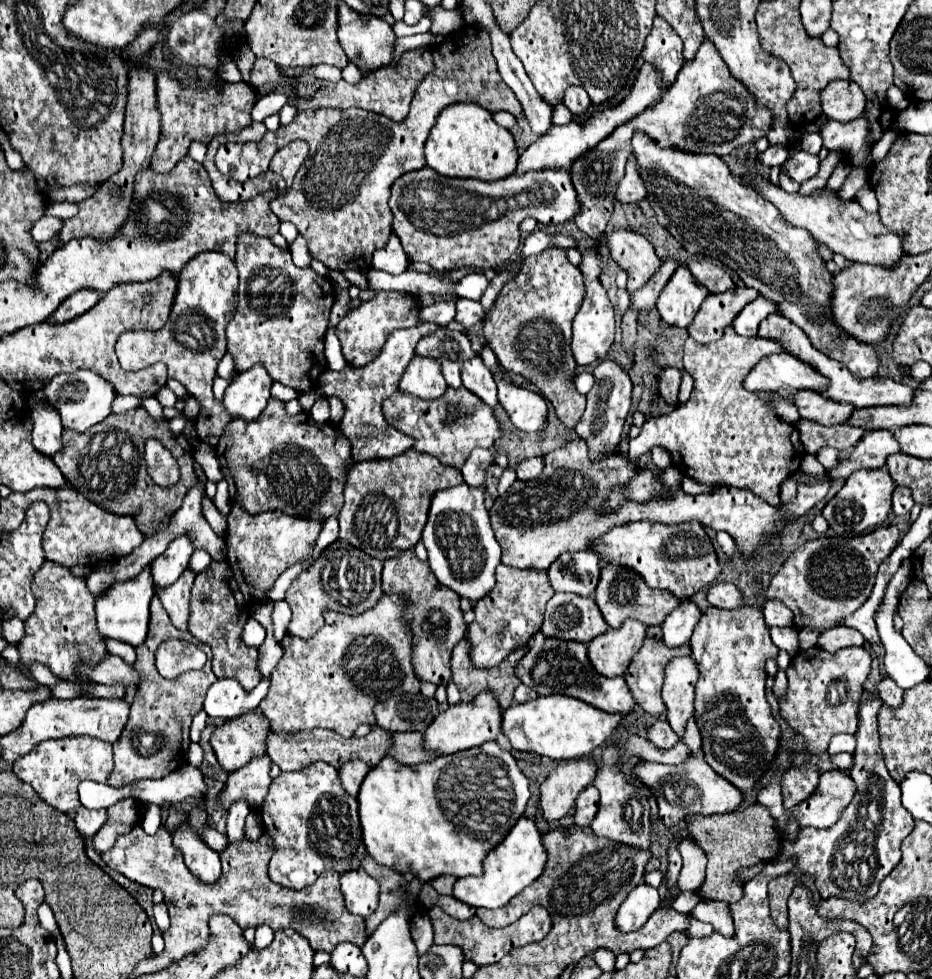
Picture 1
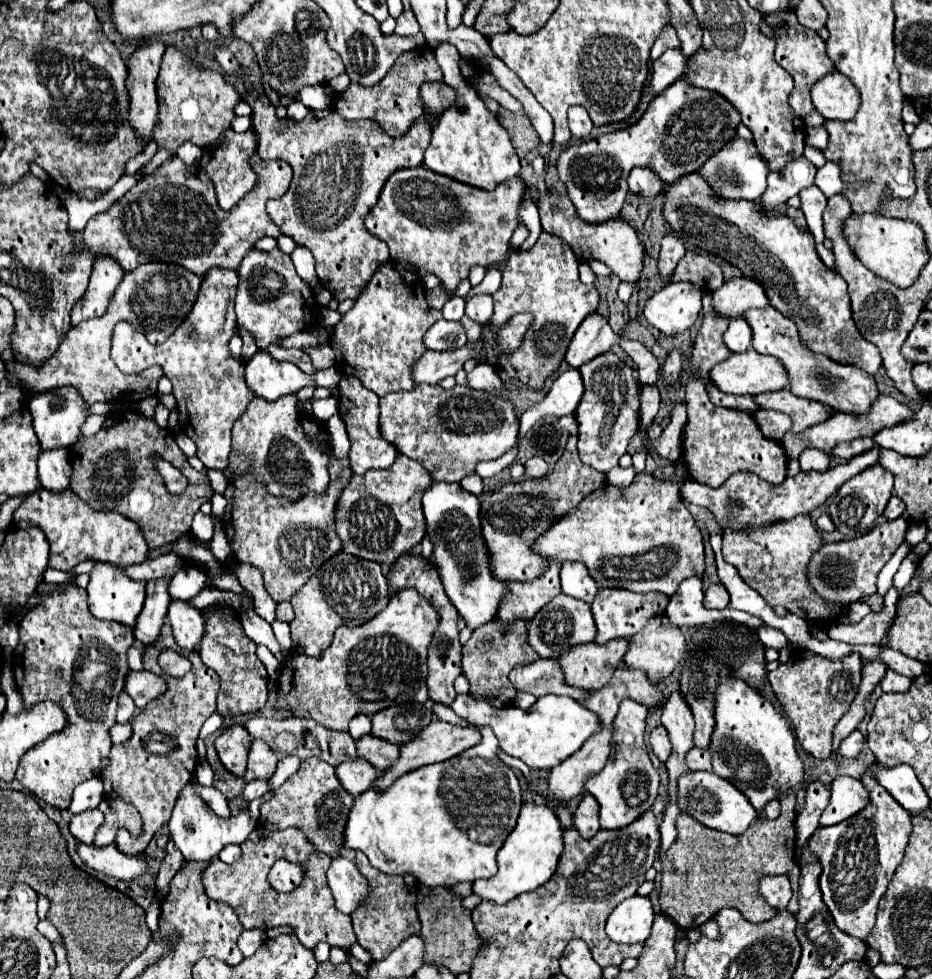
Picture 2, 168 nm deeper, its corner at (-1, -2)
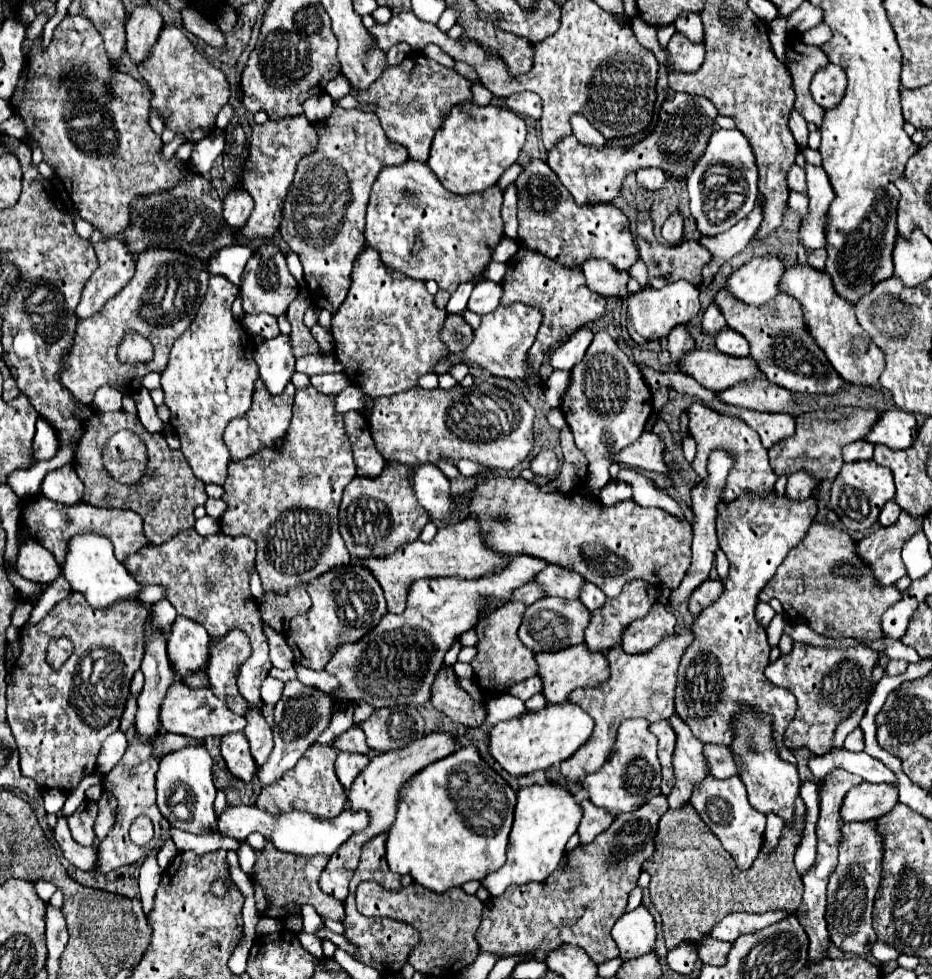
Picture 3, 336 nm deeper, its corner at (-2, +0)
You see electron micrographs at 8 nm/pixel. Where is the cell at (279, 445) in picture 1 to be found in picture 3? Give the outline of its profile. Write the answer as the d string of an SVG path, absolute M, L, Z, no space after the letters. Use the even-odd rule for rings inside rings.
M260 378L256 380L256 384L254 384L254 396L252 396L252 408L244 416L230 420L230 424L224 430L224 442L226 442L228 450L230 450L232 460L244 460L244 458L256 454L262 448L274 448L274 446L278 446L282 442L282 438L284 438L284 434L288 430L290 418L292 418L294 390L296 388L290 382L284 388L282 394L272 396L270 392L266 392L266 386L262 384L262 380Z

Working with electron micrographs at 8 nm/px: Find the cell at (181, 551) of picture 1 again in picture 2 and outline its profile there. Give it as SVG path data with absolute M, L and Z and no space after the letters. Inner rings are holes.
M163 576L161 580L149 580L147 582L145 606L143 606L143 612L139 614L137 626L135 626L135 638L143 646L151 644L159 636L161 626L165 624L167 606L171 602L171 596L169 596L171 578L173 576Z

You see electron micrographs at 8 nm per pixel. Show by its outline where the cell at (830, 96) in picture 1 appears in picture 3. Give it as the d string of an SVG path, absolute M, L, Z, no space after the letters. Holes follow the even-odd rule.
M828 64L814 74L810 92L824 110L830 110L838 104L838 100L842 100L842 96L846 92L846 84L848 84L848 80L846 80L846 74L842 72L842 68Z

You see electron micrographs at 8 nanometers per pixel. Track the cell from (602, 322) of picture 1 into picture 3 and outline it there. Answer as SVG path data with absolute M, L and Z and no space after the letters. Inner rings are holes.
M580 328L576 334L570 336L570 340L566 340L558 348L554 348L548 358L552 370L572 370L574 364L578 364L582 360L586 348L592 342L592 336L594 334L588 328Z

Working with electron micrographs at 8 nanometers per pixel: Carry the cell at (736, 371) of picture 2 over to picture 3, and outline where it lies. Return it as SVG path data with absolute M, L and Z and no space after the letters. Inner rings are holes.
M690 350L678 362L678 370L692 376L698 384L708 390L720 392L736 382L754 380L760 376L758 366L750 356L732 358L718 350Z

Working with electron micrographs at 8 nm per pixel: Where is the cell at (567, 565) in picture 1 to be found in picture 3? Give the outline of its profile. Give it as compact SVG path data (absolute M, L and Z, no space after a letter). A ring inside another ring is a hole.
M586 582L586 584L582 586L580 600L582 600L582 604L584 604L590 612L594 612L594 610L602 608L602 604L606 602L606 594L604 594L598 586L594 586L594 584Z

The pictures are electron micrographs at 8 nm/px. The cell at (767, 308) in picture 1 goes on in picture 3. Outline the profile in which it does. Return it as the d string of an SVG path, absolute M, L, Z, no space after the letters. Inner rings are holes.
M724 328L716 336L716 348L718 352L728 356L748 356L748 342L742 340L742 336L730 328Z

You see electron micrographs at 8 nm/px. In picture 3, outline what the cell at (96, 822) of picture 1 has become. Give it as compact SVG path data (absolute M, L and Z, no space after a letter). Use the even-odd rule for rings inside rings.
M84 800L72 816L68 816L68 828L72 832L72 838L82 846L94 846L94 820L96 820L96 802Z

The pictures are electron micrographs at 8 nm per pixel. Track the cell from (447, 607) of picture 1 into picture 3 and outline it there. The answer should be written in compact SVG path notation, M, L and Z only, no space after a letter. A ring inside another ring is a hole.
M446 666L436 674L430 702L452 722L462 724L466 728L482 726L486 720L486 708L476 706L476 702L456 684L454 670Z

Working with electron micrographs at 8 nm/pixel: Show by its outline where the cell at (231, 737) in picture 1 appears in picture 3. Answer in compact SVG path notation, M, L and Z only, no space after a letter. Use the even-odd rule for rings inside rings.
M242 732L238 734L226 734L222 736L222 744L220 744L220 750L222 750L222 758L228 766L228 770L244 780L244 782L250 782L252 776L256 774L258 766L250 754L250 748L248 748L248 740Z

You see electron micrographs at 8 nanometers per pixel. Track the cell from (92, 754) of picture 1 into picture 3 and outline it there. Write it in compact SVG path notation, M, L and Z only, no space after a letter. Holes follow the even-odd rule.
M72 592L60 600L36 626L30 626L22 632L22 654L12 666L6 688L8 724L20 752L20 772L28 778L34 778L40 788L58 788L68 794L84 776L96 770L100 746L106 736L118 730L120 716L130 696L132 676L142 662L142 632L148 618L146 612L146 608L138 608L138 604L130 602L114 604L114 608L106 608L106 612L94 612L82 594ZM60 636L66 636L74 642L74 654L58 672L50 672L50 666L46 664L46 646L52 638Z

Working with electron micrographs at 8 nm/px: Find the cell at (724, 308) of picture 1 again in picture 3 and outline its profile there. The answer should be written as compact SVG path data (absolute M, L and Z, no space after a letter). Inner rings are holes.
M766 254L752 258L740 270L728 276L726 288L746 304L760 306L778 294L778 284L784 272L784 262L778 256Z

